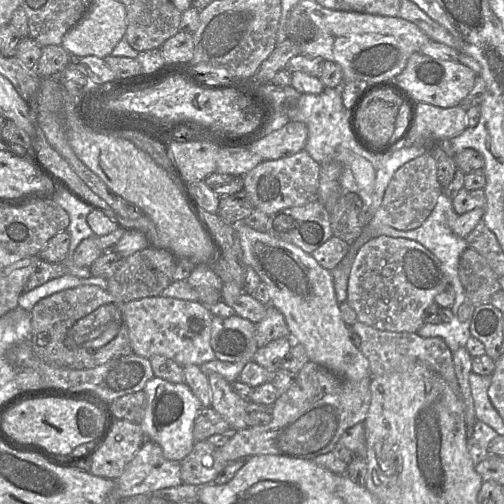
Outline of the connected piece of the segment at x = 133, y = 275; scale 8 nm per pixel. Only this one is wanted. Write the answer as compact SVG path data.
M149 246L123 258L123 264L107 280L107 291L123 303L161 296L161 293L173 282L175 267L176 262L166 249Z

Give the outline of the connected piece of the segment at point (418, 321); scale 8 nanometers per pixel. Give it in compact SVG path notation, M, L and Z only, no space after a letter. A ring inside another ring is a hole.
M378 236L366 242L354 258L346 302L357 314L357 321L377 330L390 332L417 332L424 325L424 312L434 303L437 294L449 285L440 260L415 240Z

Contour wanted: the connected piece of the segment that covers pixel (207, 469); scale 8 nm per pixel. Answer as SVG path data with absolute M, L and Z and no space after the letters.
M208 440L195 442L192 451L180 461L182 484L203 486L214 483L219 473L231 463Z

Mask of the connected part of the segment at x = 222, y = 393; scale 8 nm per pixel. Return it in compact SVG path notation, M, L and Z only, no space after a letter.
M212 372L207 377L211 388L211 407L229 424L232 432L247 428L248 400L236 394L231 383L220 374Z

